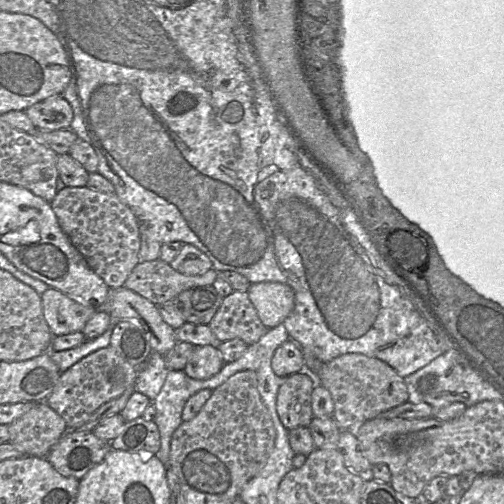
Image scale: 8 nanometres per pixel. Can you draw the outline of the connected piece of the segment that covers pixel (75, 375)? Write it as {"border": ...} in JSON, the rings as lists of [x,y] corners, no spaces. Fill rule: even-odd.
{"border":[[[107,346],[88,354],[61,373],[45,402],[64,419],[68,429],[78,429],[102,404],[117,398],[127,388],[134,388],[136,377],[137,368]]]}

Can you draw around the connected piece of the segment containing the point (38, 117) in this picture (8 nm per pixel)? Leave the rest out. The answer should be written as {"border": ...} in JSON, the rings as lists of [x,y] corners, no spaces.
{"border":[[[61,94],[35,103],[25,112],[39,130],[68,129],[73,119],[73,110]]]}

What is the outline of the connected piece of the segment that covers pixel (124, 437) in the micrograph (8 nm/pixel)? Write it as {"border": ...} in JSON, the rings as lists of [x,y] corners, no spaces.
{"border":[[[141,417],[125,422],[118,436],[110,442],[110,448],[156,454],[160,448],[159,429],[154,421]]]}

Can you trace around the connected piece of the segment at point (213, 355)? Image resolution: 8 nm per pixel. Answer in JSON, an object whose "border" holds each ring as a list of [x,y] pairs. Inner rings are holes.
{"border":[[[215,345],[195,346],[183,371],[193,379],[204,380],[217,374],[225,364]]]}

